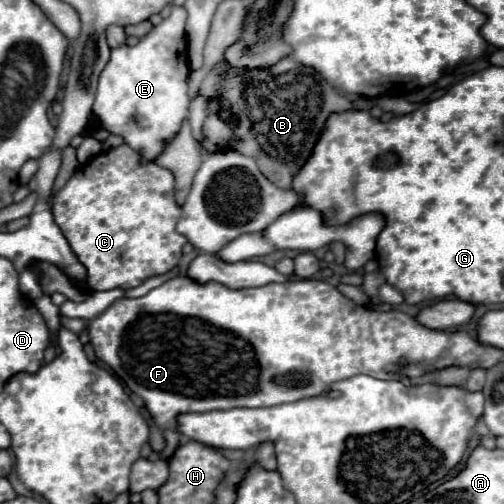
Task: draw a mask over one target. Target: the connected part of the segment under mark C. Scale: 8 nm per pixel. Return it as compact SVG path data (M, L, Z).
M127 144L105 150L97 154L93 162L79 168L53 198L53 216L57 226L61 226L61 232L65 234L73 254L77 254L85 270L89 270L89 282L85 282L85 286L81 286L81 282L73 282L85 292L103 292L115 288L129 290L153 276L163 276L179 264L181 248L187 242L187 238L175 230L181 208L175 204L173 174L155 162L141 164L139 154Z

